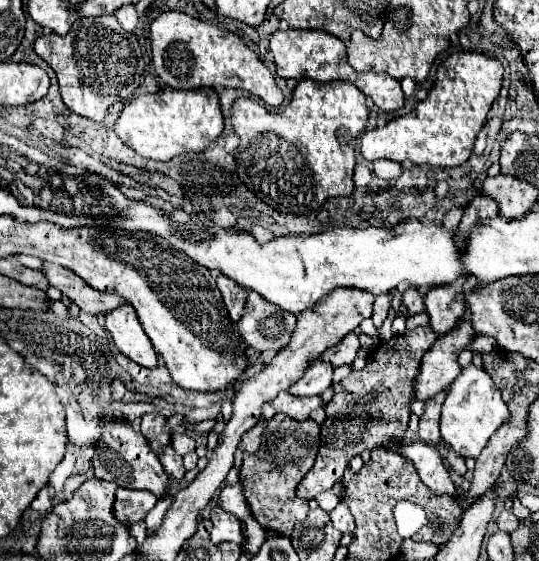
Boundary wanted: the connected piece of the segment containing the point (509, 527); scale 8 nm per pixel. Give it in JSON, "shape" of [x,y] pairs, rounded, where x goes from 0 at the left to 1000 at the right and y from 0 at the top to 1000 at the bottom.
{"shape":[[[931,909],[928,920],[924,920],[924,927],[920,927],[920,934],[924,934],[928,945],[935,945],[935,948],[946,952],[954,941],[961,941],[961,923],[957,923],[950,913]]]}

